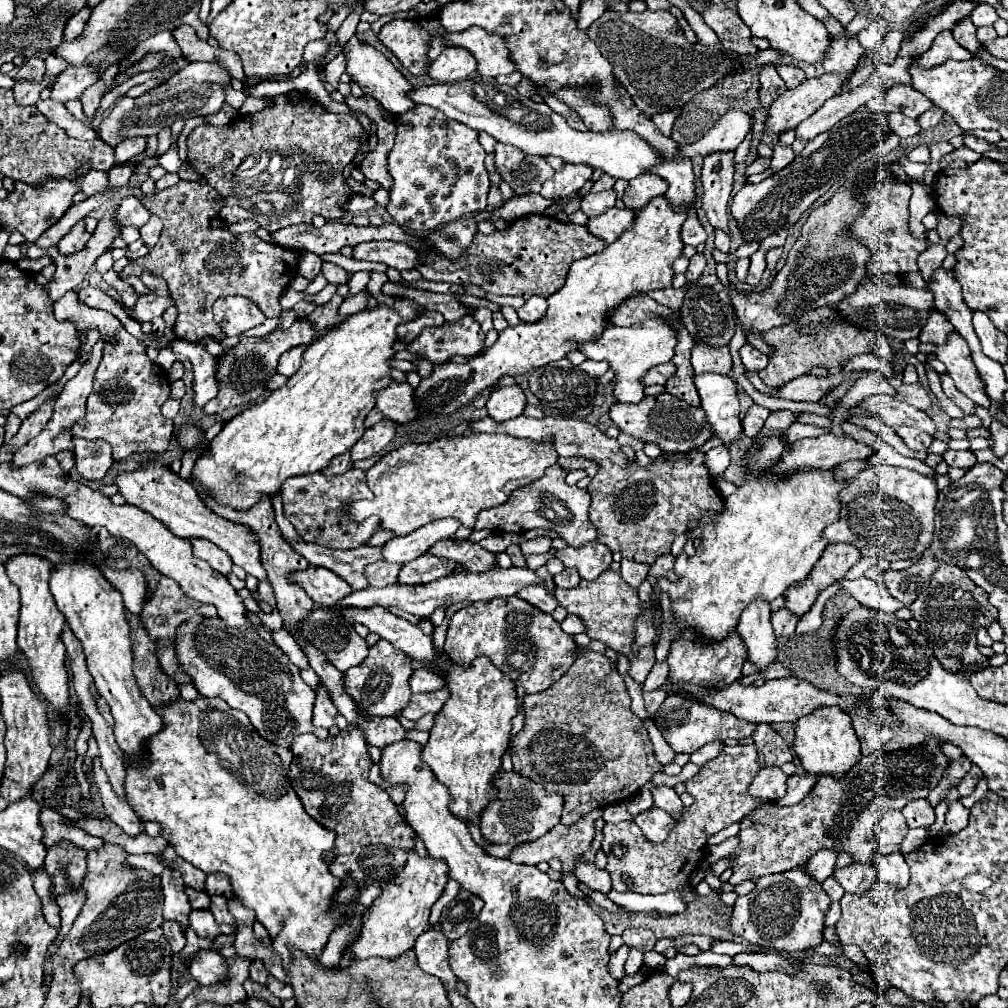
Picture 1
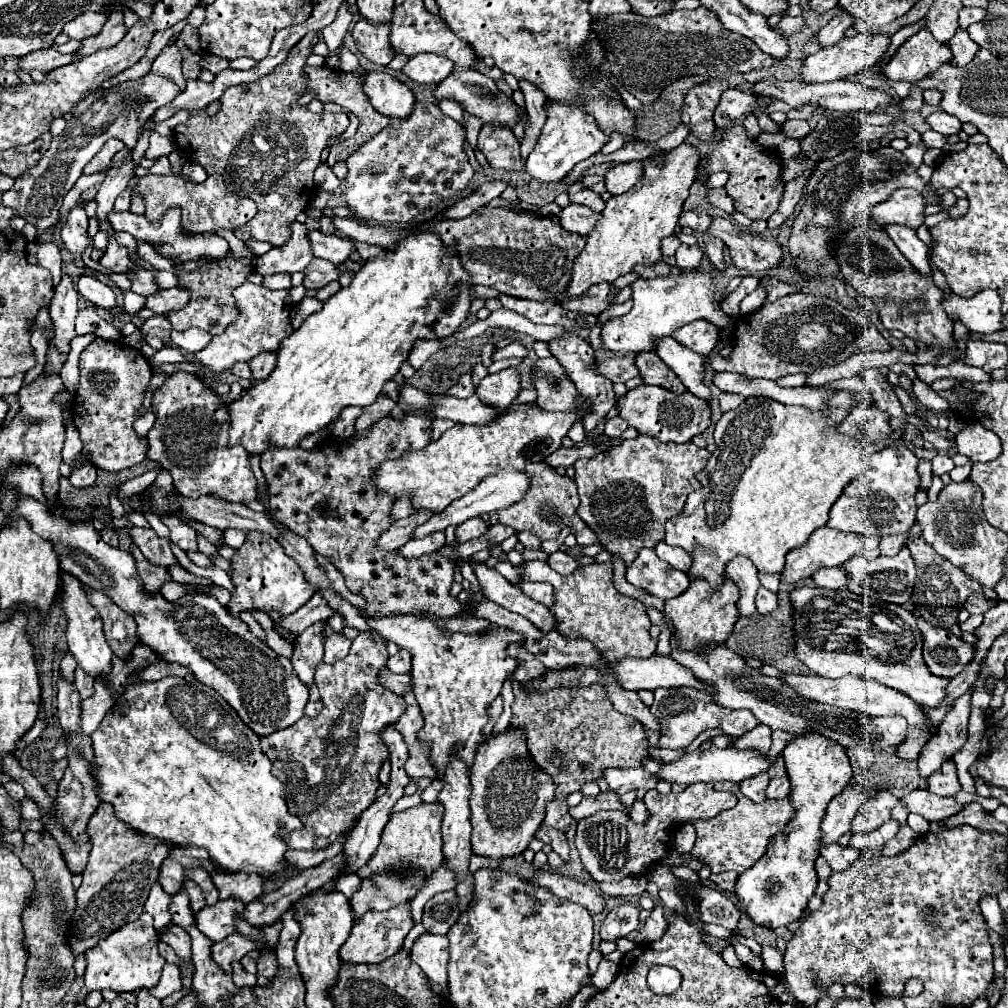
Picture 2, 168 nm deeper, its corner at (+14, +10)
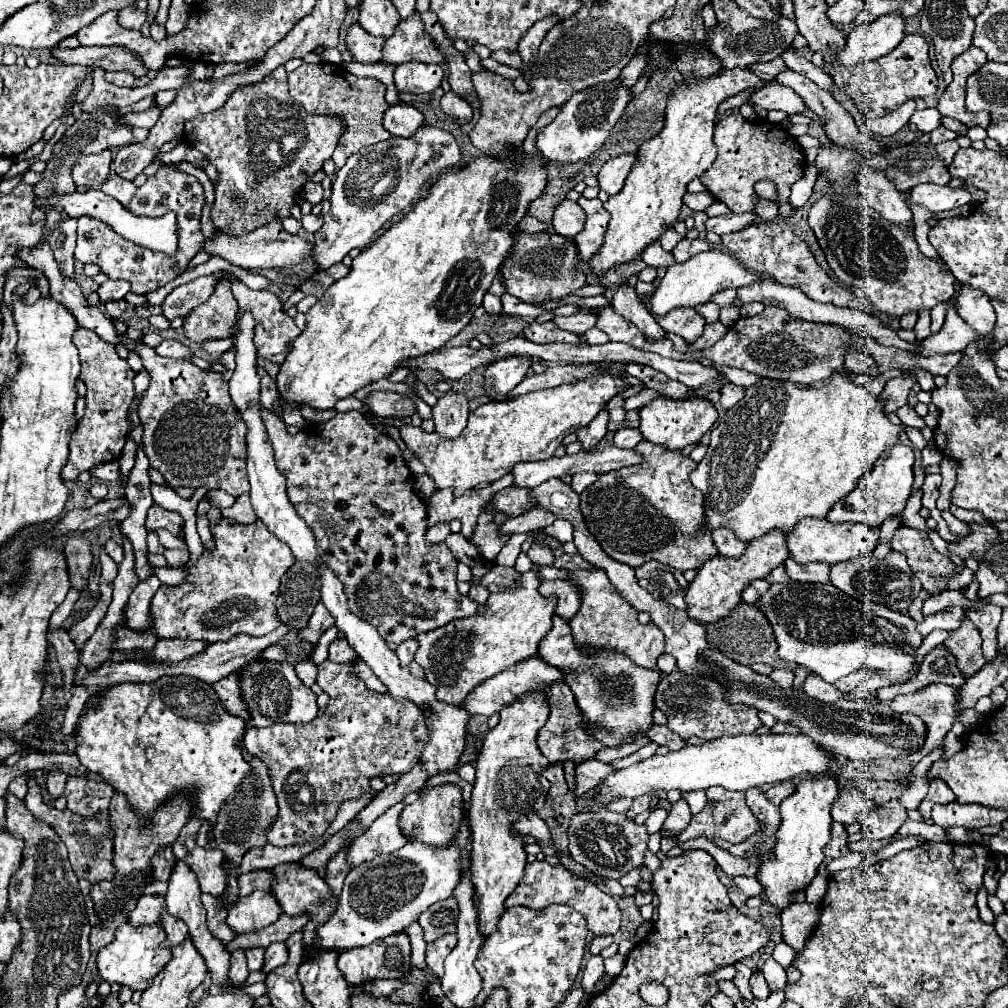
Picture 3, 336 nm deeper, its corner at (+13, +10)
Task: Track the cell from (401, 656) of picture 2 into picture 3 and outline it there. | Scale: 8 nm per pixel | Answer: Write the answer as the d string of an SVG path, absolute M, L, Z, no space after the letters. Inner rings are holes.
M407 640L407 642L399 644L399 648L395 650L395 654L399 656L401 664L403 664L403 666L407 666L409 662L413 662L413 658L415 658L415 652L417 652L417 648L419 648L419 644L417 644L415 640Z

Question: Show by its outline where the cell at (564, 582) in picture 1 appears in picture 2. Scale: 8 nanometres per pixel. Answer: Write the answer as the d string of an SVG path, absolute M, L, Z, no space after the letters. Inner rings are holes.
M562 550L548 556L548 566L554 568L558 574L572 574L578 568L576 560L570 554L562 552Z

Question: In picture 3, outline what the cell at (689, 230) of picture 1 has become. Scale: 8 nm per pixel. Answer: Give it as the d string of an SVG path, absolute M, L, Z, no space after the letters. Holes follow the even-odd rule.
M745 212L745 214L725 214L725 216L717 216L717 218L709 218L707 220L707 230L723 236L723 234L731 234L731 232L739 232L747 226L751 226L755 222L757 214L755 212Z

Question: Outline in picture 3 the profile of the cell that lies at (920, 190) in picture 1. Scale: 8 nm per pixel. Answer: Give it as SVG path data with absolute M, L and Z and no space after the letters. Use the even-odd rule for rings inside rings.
M939 126L929 136L931 136L931 144L939 144L939 142L945 142L945 140L955 140L959 134L953 132L953 130L947 130L945 126Z

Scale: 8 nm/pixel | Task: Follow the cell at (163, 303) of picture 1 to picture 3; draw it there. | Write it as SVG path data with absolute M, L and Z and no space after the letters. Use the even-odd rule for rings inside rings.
M201 276L193 282L175 288L163 302L163 316L167 320L175 320L177 316L187 316L195 306L203 304L211 296L217 282L219 282L217 276Z

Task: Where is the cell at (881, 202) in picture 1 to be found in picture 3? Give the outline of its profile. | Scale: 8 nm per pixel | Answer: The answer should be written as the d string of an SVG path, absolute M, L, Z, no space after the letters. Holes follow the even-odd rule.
M919 184L911 188L911 198L909 202L913 204L923 204L929 212L937 214L943 210L959 208L963 204L971 202L971 194L965 188L951 188L951 186L935 186L935 184Z

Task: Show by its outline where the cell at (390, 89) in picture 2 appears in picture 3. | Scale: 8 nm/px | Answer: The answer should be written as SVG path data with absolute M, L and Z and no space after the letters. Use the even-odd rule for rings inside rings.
M399 104L399 106L391 106L385 112L383 118L383 126L391 132L391 136L399 136L399 138L407 138L413 136L417 132L419 126L423 126L423 114L407 104Z

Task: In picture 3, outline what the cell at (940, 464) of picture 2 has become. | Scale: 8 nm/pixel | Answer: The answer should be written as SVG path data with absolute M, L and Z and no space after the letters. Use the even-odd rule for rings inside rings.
M927 474L925 476L925 482L921 486L921 490L923 490L923 498L921 498L923 508L927 508L927 510L935 508L935 500L939 496L939 486L941 486L941 476L939 474Z

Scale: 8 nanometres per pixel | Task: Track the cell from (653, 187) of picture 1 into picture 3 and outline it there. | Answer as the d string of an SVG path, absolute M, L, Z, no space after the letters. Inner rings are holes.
M623 154L623 156L615 156L607 160L597 174L599 188L605 190L607 194L617 194L623 188L623 182L635 160L637 160L635 154Z

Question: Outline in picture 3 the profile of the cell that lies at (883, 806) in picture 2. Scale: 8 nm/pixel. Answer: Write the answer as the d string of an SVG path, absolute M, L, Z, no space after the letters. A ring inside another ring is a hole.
M839 790L839 796L837 796L831 812L833 812L835 822L851 824L851 822L857 820L859 812L865 812L865 810L871 810L871 808L873 808L871 800L865 794L861 794L859 790L855 790L855 792Z

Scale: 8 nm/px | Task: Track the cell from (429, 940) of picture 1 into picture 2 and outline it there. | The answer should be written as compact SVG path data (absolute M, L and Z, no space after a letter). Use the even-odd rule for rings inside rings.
M424 932L416 938L410 958L424 970L430 982L434 982L440 988L448 988L448 974L446 974L446 962L448 962L448 938L446 936L434 936Z

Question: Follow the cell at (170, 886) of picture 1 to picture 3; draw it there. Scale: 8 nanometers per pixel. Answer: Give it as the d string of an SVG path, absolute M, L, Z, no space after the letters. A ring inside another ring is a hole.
M141 896L137 902L137 908L129 914L129 922L133 926L155 924L155 922L159 922L163 908L165 908L163 896Z

